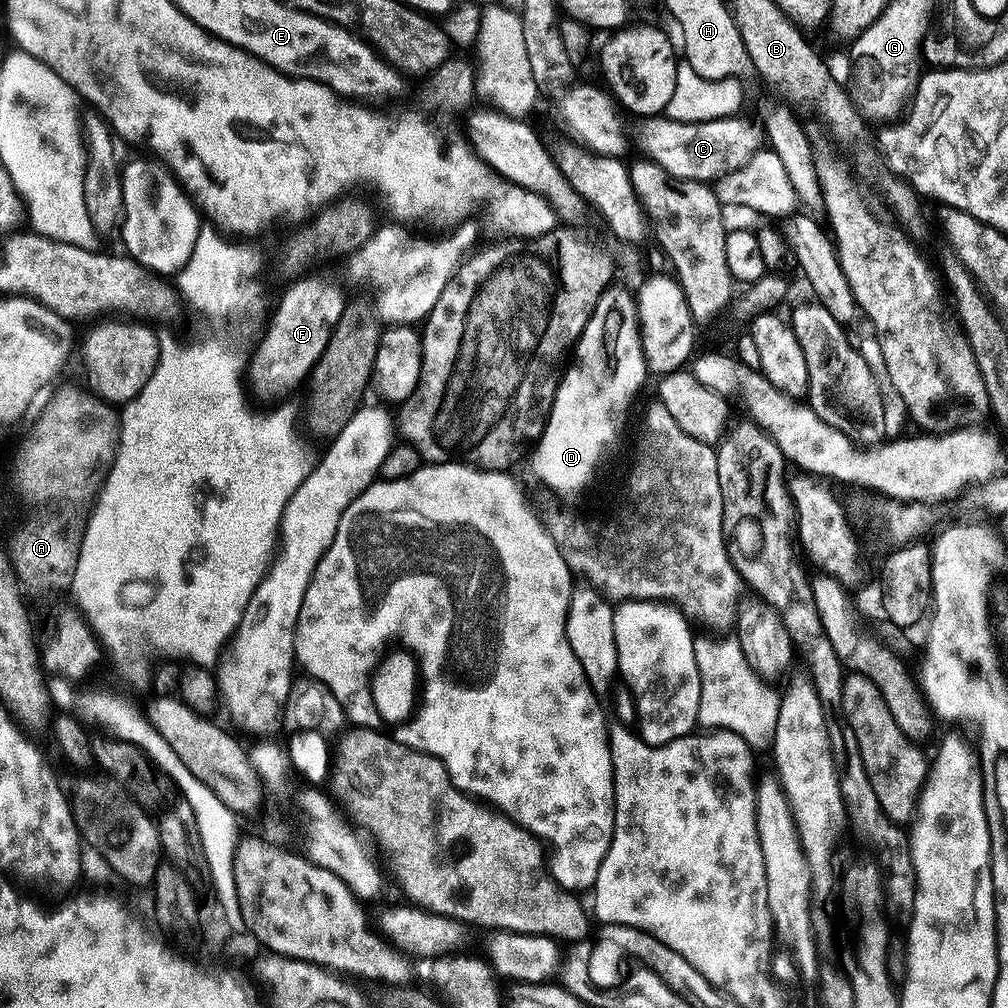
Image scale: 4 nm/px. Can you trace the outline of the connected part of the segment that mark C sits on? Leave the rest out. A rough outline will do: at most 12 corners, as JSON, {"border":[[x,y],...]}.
{"border":[[734,115],[641,123],[645,157],[676,178],[716,182],[762,148]]}

